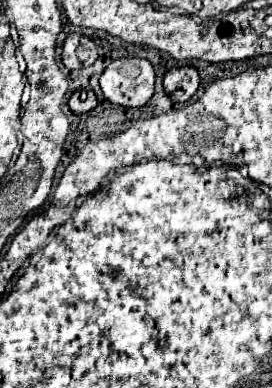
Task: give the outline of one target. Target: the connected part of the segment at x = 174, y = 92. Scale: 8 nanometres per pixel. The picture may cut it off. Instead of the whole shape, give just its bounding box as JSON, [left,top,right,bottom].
[164,66,200,102]

